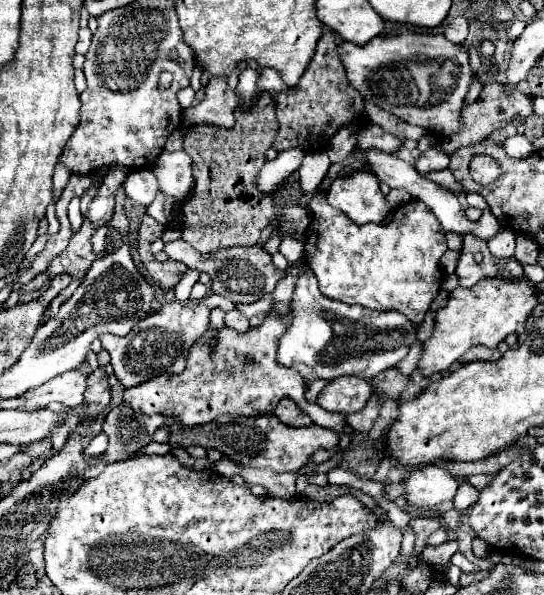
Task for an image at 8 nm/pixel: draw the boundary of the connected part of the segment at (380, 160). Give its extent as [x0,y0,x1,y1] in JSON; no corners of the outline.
[366,149,502,241]

